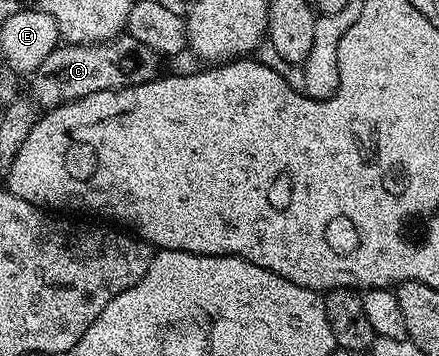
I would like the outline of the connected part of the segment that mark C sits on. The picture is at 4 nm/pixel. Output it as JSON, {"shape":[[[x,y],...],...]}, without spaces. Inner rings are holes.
{"shape":[[[127,34],[118,35],[109,42],[60,44],[31,74],[29,93],[37,107],[54,109],[94,92],[119,90],[151,82],[159,77],[158,62],[159,55],[152,48]]]}

